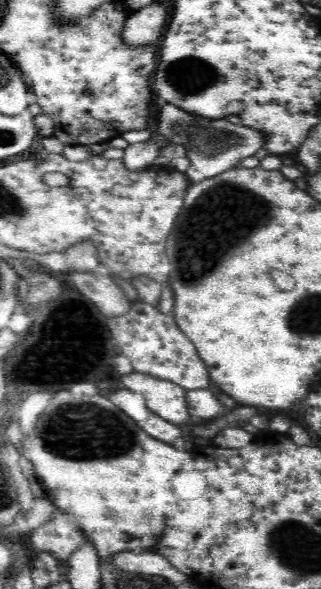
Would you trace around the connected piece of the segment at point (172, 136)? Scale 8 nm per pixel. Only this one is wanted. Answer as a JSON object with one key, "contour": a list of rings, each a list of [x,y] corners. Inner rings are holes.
{"contour":[[[166,104],[158,110],[156,117],[158,132],[168,139],[168,144],[181,144],[186,149],[186,158],[190,166],[184,175],[194,178],[194,182],[218,176],[221,172],[238,166],[240,160],[247,156],[254,156],[260,148],[265,146],[263,132],[254,130],[243,123],[234,124],[225,118],[206,118],[192,112],[186,112],[173,104]]]}

